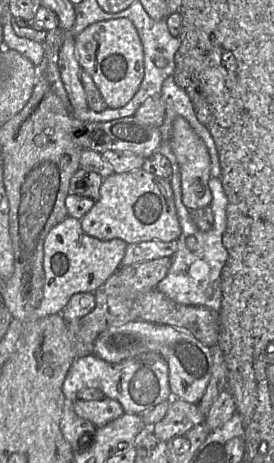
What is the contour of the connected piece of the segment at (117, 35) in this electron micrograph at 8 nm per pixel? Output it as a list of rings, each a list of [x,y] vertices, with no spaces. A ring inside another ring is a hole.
[[[128,18],[98,21],[75,36],[81,69],[90,74],[108,108],[125,106],[137,92],[144,76],[144,52],[134,23]]]

